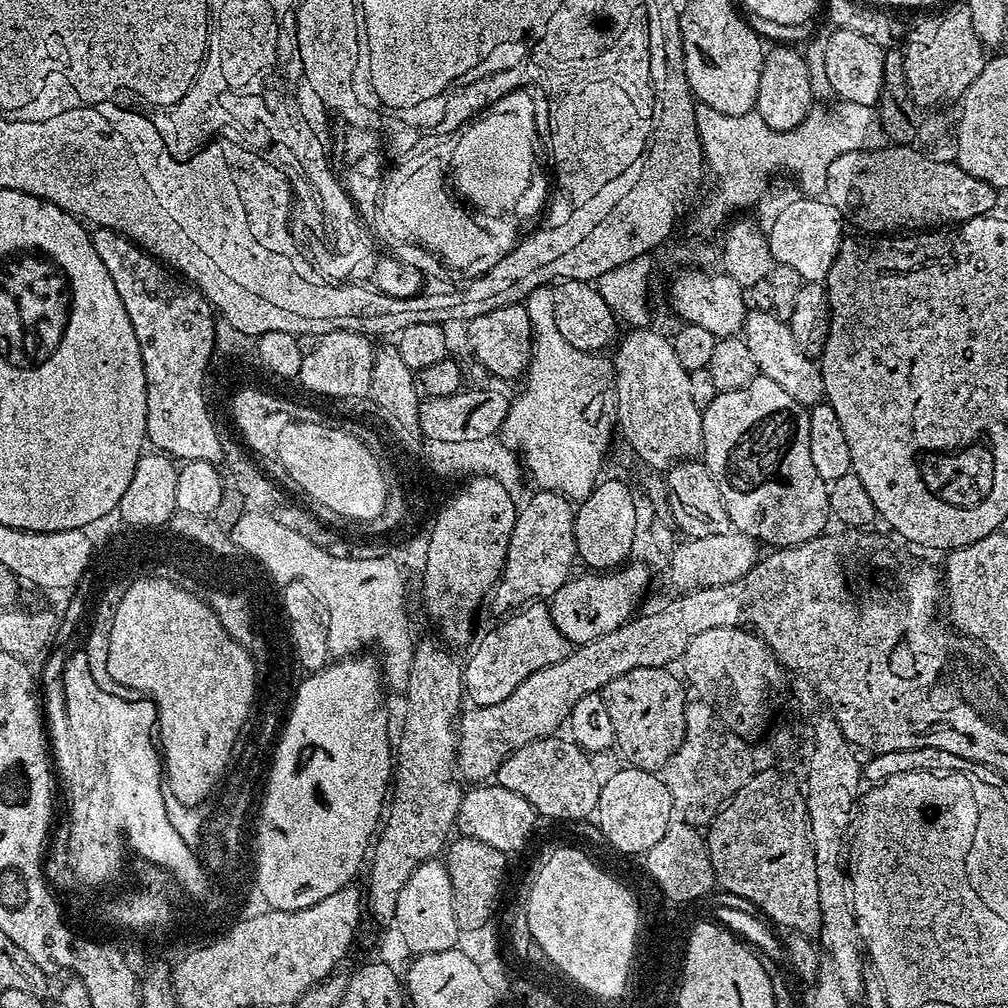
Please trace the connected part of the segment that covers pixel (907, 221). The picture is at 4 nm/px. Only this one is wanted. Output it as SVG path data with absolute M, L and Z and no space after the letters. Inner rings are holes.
M885 146L869 152L842 154L830 162L824 179L824 192L829 204L844 215L849 225L857 224L864 234L900 234L905 230L940 230L945 226L964 224L975 216L987 216L998 199L996 189L982 178L966 174L960 165L948 160L935 160L916 146Z

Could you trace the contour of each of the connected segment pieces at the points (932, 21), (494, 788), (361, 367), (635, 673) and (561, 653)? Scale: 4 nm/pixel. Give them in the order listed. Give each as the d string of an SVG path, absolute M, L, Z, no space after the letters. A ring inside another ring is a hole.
M956 2L953 8L937 16L918 21L913 28L907 29L906 40L903 50L908 93L917 105L924 107L925 104L928 110L935 109L935 104L944 104L947 100L959 101L970 82L982 74L986 49L974 32L974 22L970 22L968 7L963 2Z
M485 782L472 786L461 795L455 831L461 836L478 838L478 842L486 842L494 846L494 850L502 850L505 854L513 854L532 836L532 827L538 821L538 814L514 790L506 790L498 783Z
M339 327L336 331L321 336L318 346L314 346L314 350L302 358L298 384L316 396L329 396L332 402L359 401L362 396L367 397L374 368L372 343L369 337L360 332L348 332Z
M635 668L630 674L614 678L602 690L606 714L610 714L614 726L614 748L620 751L624 759L621 761L627 767L659 773L682 744L686 730L686 688L675 674L668 668Z
M529 602L505 615L497 628L492 628L480 640L472 657L462 668L464 695L477 708L494 706L502 698L510 698L518 686L534 670L542 670L554 662L562 662L570 651L568 639L554 626L548 604Z

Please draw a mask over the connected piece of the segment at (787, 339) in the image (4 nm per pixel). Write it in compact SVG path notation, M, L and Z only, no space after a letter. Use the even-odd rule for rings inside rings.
M749 311L748 317L744 319L742 338L754 357L757 373L770 378L770 382L778 382L778 386L782 386L782 390L786 390L794 402L809 409L825 399L820 365L798 350L798 343L794 342L787 320L779 320L773 312Z

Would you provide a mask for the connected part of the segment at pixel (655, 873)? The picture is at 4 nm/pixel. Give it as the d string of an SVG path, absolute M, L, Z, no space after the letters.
M673 822L666 834L662 834L662 838L658 838L658 842L654 842L654 846L650 846L650 850L644 853L642 863L649 878L660 886L661 894L670 898L700 900L716 884L708 841L699 827L690 824Z

